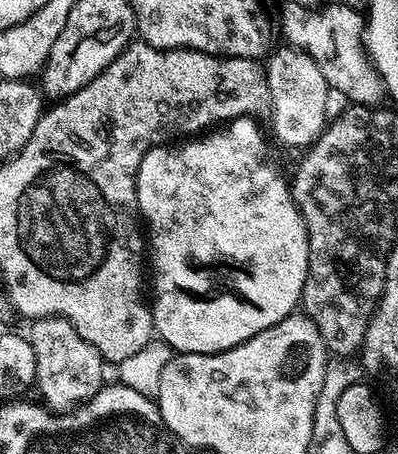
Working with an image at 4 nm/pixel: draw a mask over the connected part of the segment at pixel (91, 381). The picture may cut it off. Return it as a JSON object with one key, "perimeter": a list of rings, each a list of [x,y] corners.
{"perimeter":[[[51,316],[37,319],[30,324],[29,338],[33,345],[33,357],[37,357],[35,387],[38,398],[55,413],[74,411],[80,404],[87,402],[99,392],[104,383],[101,381],[101,365],[105,360],[67,319]]]}

